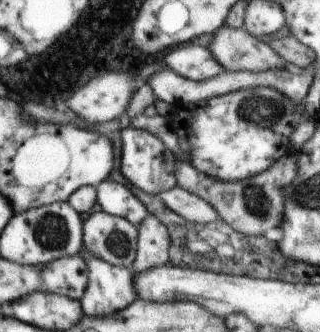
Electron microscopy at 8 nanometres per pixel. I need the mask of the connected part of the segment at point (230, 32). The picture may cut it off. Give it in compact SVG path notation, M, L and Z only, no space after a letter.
M223 25L209 47L214 58L227 71L264 72L285 70L286 61L268 44L244 28Z

